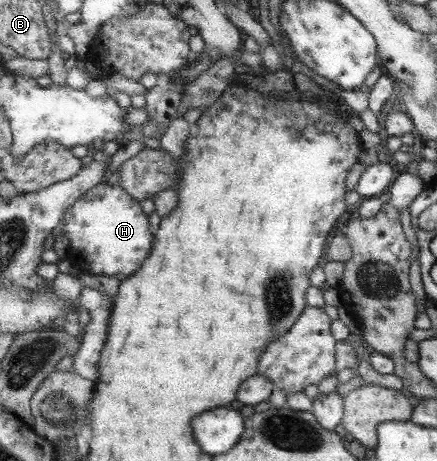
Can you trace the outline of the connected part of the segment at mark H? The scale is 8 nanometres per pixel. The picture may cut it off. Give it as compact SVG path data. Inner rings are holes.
M101 182L89 190L62 217L63 234L71 240L71 260L91 275L109 275L119 280L133 275L154 246L149 217L120 183Z

